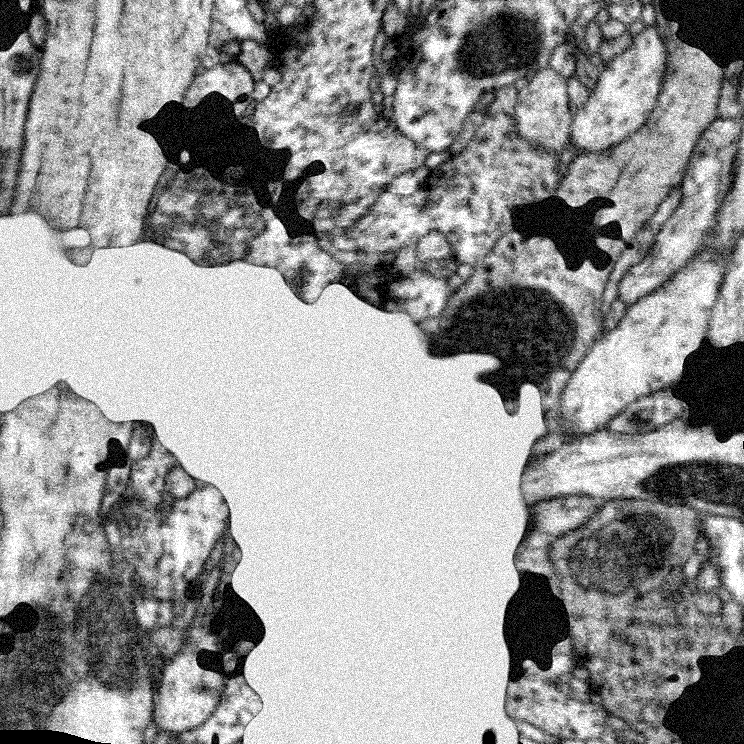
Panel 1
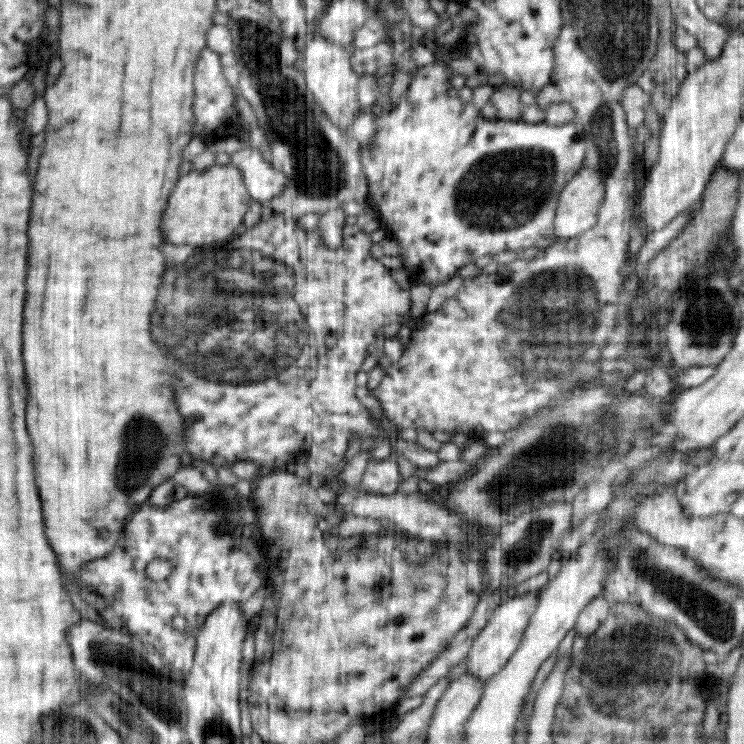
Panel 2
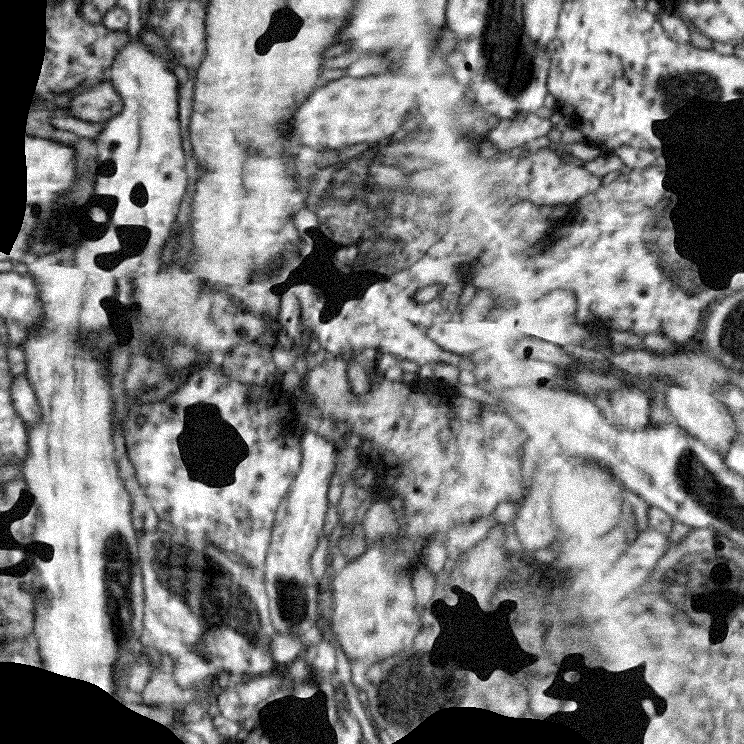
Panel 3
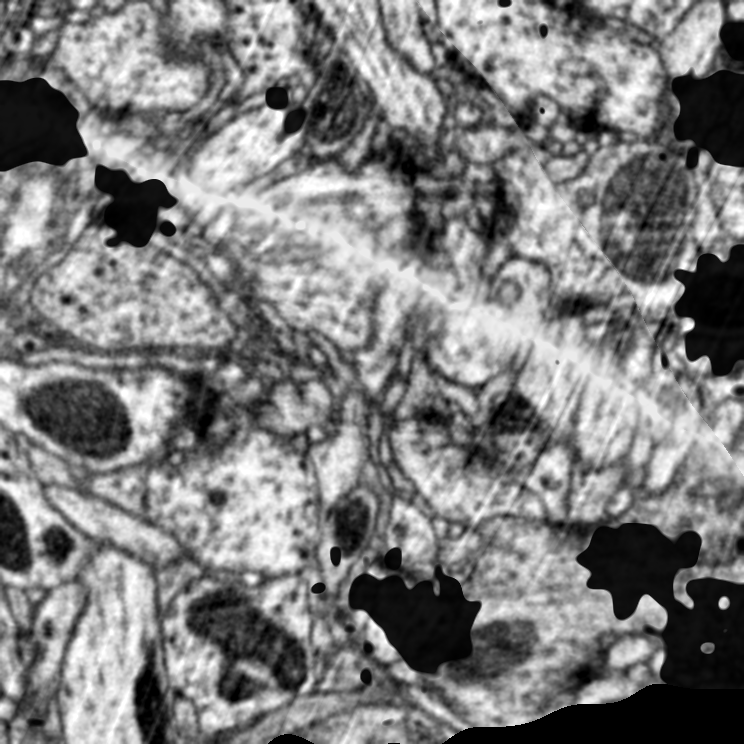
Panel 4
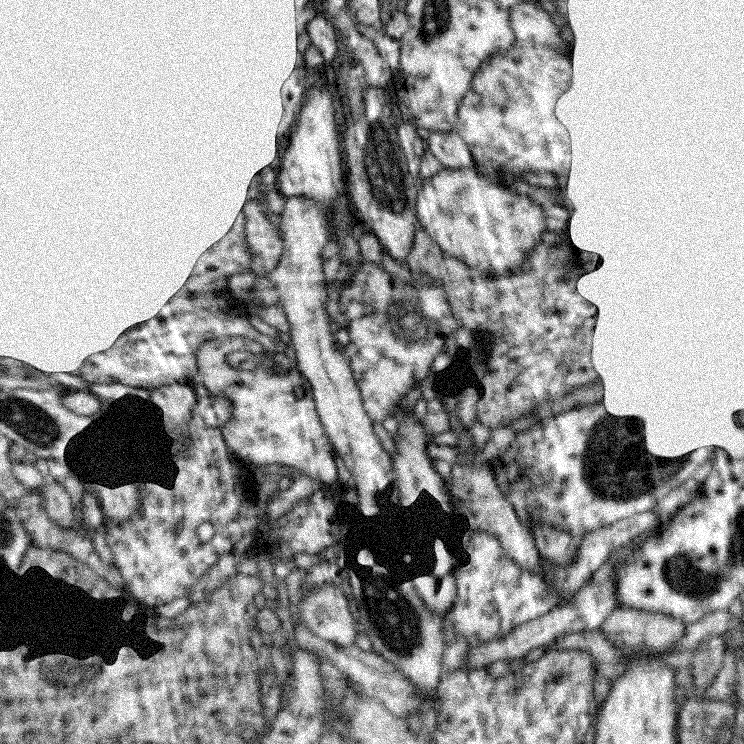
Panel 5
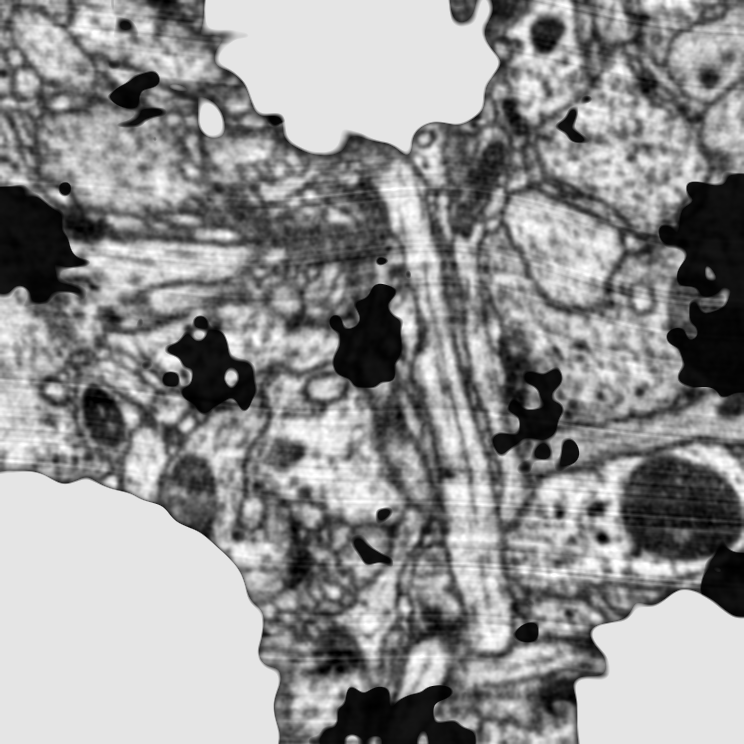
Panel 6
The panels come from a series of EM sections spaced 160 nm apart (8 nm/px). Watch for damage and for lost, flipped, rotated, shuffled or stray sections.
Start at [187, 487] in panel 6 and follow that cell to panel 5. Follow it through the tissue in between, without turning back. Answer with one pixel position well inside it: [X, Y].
[160, 554]

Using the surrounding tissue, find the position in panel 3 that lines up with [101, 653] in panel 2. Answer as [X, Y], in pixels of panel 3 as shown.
[161, 549]

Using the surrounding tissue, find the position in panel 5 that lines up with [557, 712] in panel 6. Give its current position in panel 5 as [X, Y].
[505, 713]

